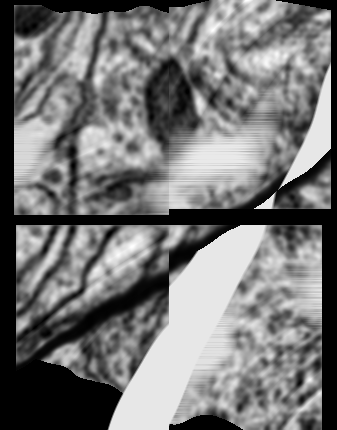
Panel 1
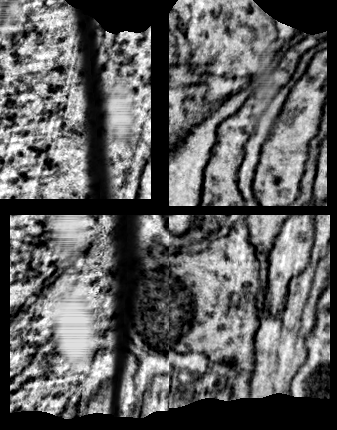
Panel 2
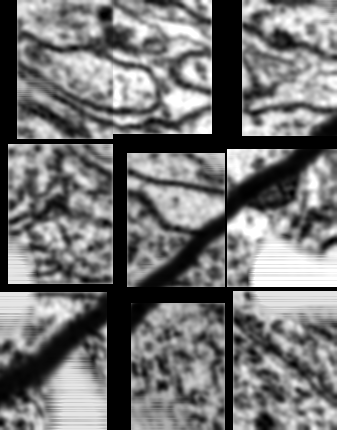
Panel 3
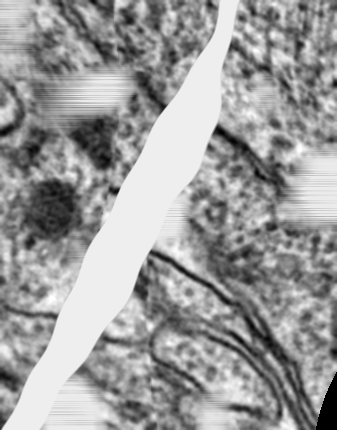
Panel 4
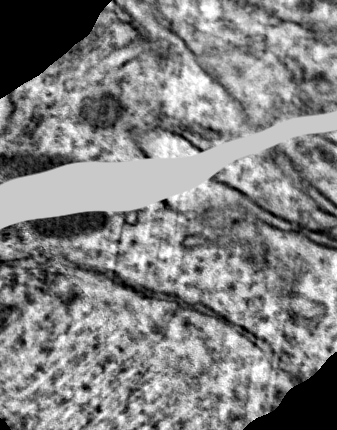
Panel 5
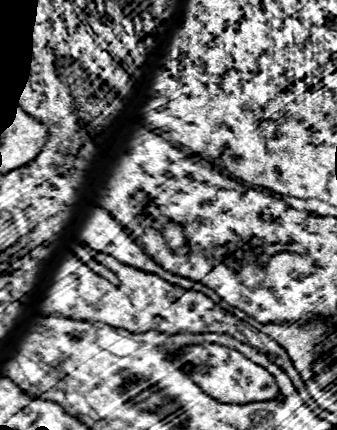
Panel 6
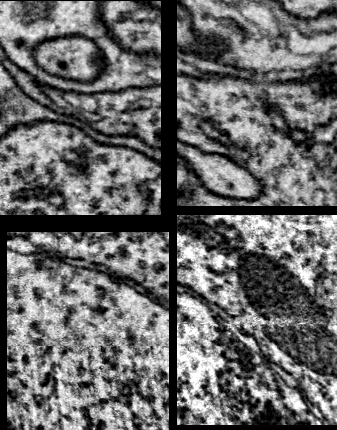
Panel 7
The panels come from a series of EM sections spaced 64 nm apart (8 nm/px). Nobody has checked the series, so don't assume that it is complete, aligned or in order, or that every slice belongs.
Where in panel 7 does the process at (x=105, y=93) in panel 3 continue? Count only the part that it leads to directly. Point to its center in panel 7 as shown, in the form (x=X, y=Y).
(x=77, y=59)

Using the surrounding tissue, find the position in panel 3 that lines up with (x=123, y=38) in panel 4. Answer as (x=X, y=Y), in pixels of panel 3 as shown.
(x=248, y=331)

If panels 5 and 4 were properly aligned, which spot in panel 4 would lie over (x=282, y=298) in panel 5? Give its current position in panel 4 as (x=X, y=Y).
(x=297, y=264)

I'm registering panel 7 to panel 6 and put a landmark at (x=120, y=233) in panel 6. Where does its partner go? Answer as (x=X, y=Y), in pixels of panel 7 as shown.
(x=194, y=174)

